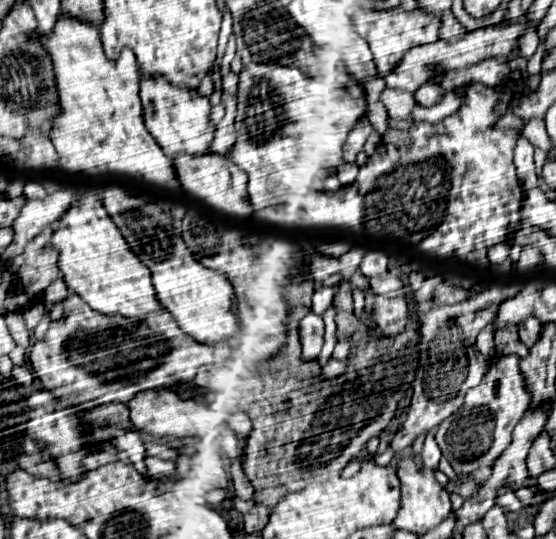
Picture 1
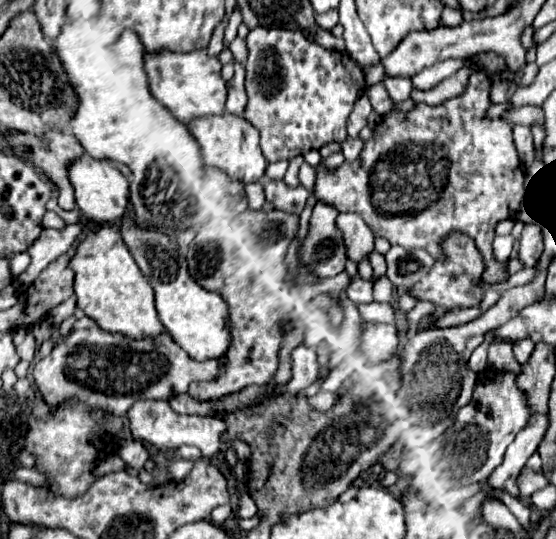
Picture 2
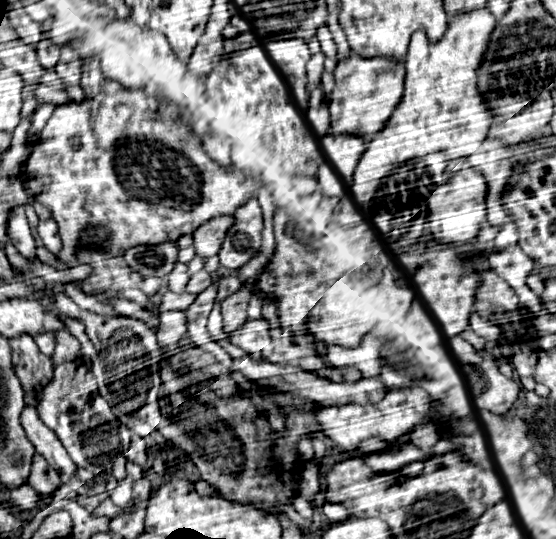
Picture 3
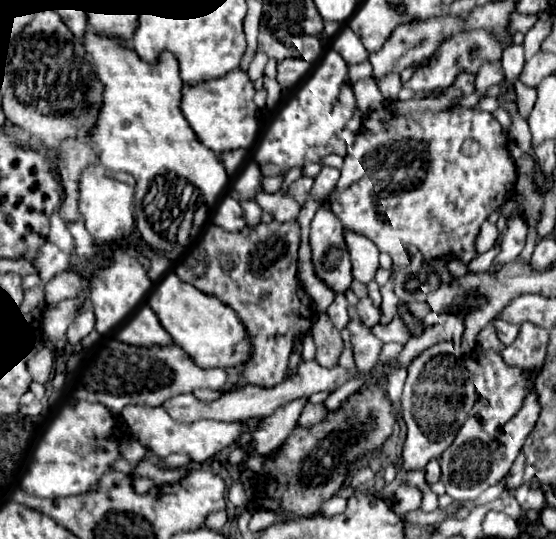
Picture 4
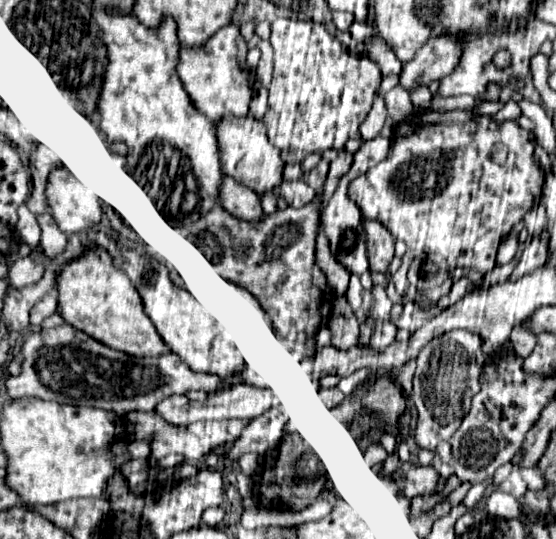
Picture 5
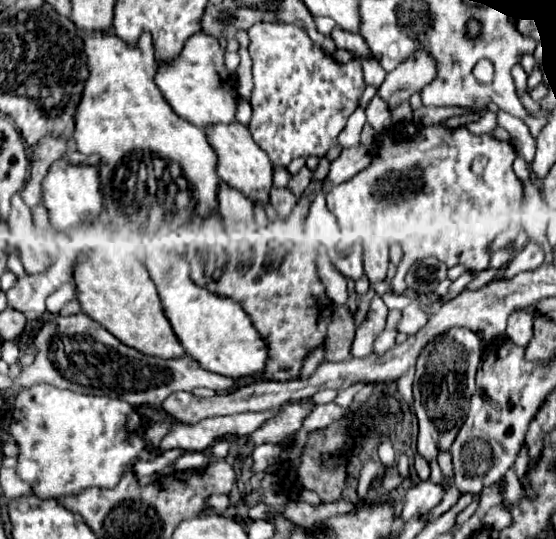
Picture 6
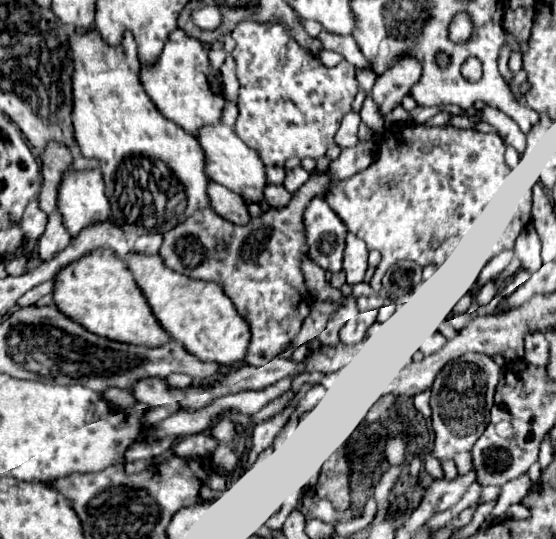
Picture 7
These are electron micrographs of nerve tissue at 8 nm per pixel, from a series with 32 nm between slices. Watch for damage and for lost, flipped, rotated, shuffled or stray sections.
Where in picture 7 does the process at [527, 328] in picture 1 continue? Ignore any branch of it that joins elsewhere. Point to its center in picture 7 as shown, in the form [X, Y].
[536, 346]

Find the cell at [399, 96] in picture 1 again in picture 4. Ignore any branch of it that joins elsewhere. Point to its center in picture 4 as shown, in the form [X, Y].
[390, 87]

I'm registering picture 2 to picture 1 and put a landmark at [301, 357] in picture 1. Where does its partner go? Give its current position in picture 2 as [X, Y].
[290, 386]

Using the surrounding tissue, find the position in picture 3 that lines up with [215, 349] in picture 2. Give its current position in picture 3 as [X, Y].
[331, 333]

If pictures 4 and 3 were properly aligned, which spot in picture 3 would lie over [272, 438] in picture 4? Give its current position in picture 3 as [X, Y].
[272, 419]

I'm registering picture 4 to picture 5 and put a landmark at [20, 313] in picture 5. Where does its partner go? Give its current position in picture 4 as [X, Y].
[59, 327]

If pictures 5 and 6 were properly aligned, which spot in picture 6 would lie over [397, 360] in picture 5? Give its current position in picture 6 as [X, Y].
[396, 366]

